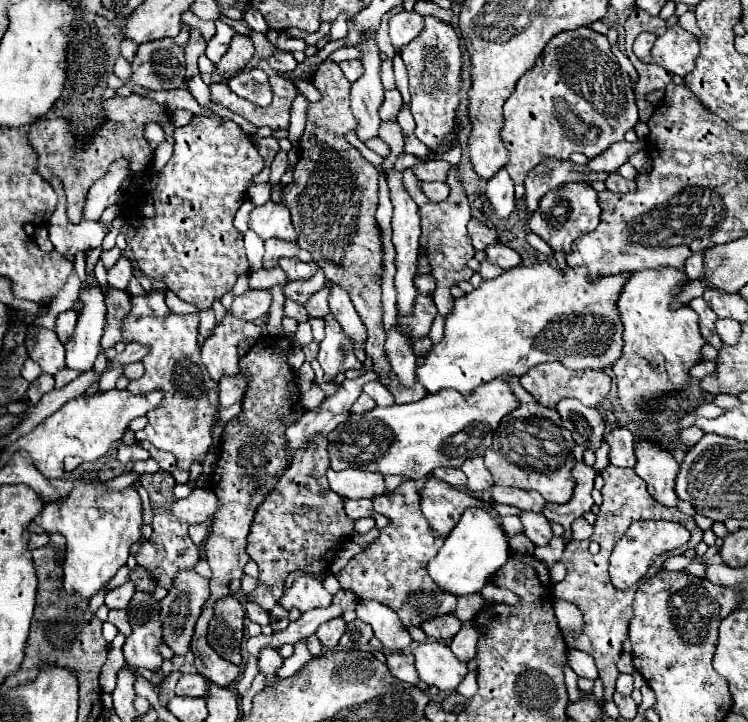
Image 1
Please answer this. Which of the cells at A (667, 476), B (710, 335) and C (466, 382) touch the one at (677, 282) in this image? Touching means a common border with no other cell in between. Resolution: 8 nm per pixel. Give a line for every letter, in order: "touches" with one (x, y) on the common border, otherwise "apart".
A: touches (644, 436)
B: touches (697, 322)
C: touches (621, 319)

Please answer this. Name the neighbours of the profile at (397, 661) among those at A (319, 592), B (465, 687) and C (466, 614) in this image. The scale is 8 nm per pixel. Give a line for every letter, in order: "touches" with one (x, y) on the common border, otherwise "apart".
A: apart
B: apart
C: apart

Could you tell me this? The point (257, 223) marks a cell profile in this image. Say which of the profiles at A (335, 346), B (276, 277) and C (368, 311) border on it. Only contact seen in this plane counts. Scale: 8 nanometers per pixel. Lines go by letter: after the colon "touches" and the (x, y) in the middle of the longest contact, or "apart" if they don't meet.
A: apart
B: apart
C: touches (291, 220)

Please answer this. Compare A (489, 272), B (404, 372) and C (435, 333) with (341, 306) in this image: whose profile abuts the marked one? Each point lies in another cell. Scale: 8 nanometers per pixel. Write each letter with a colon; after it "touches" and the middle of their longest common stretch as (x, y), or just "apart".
A: apart
B: apart
C: apart

